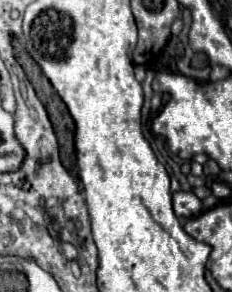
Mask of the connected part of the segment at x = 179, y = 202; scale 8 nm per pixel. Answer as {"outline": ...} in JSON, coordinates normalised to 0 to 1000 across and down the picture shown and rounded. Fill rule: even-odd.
{"outline":[[[759,658],[741,678],[741,699],[750,699],[759,740],[836,747],[836,740],[862,740],[871,726],[871,685],[853,685],[828,658]]]}

